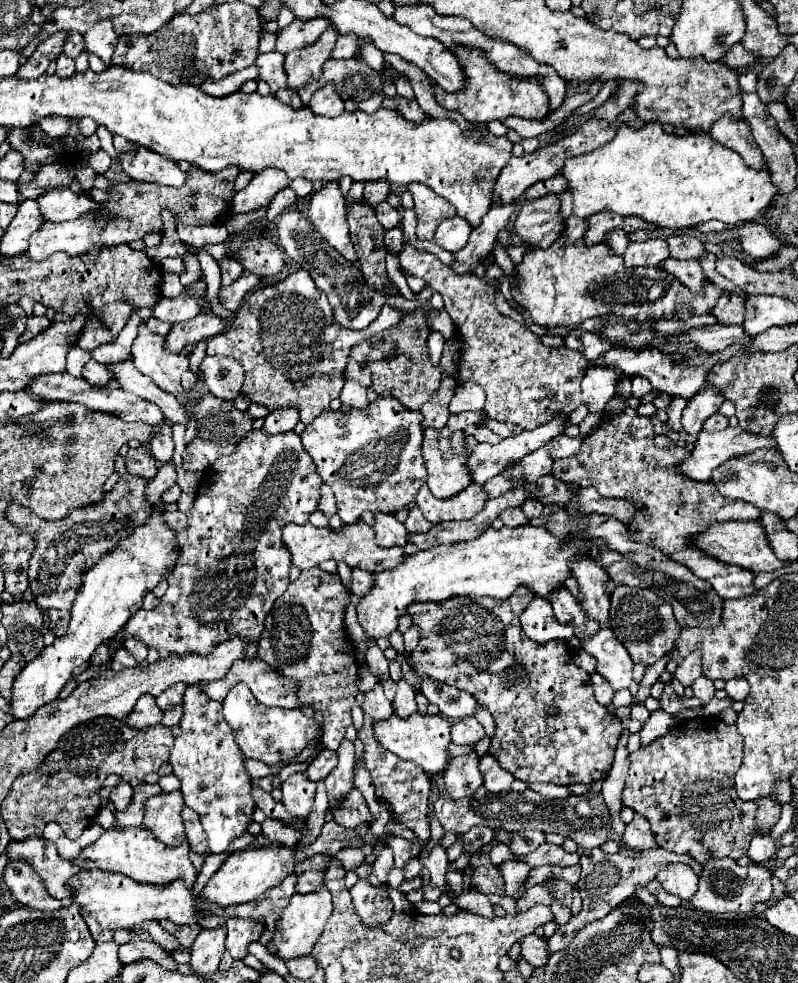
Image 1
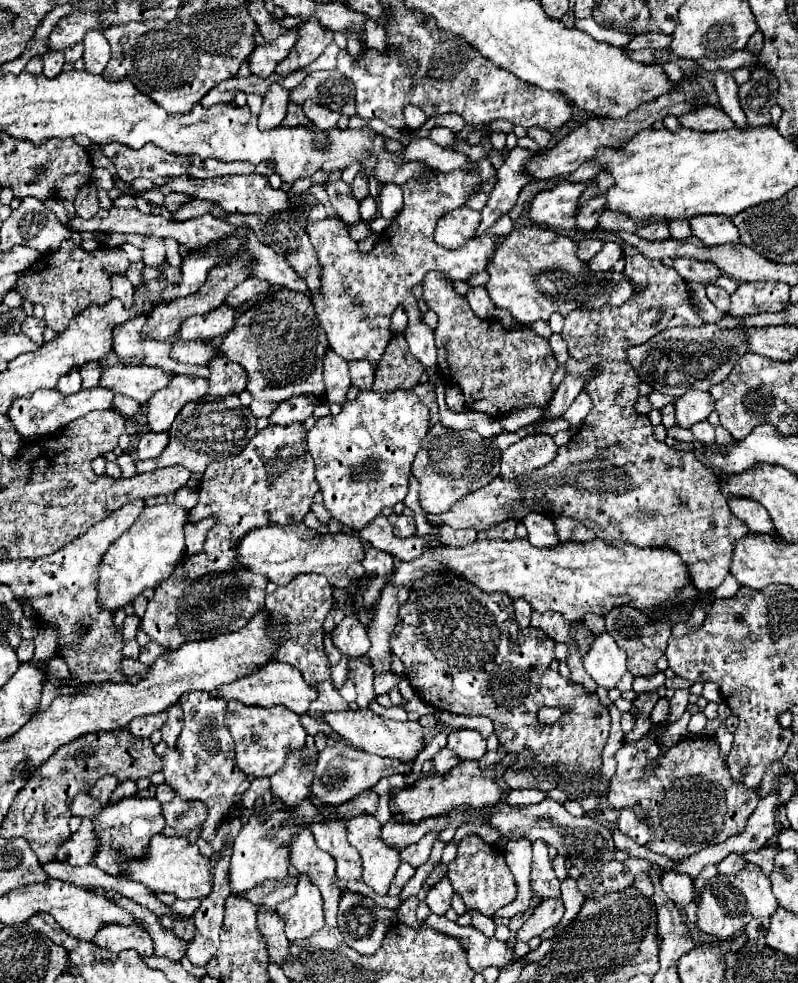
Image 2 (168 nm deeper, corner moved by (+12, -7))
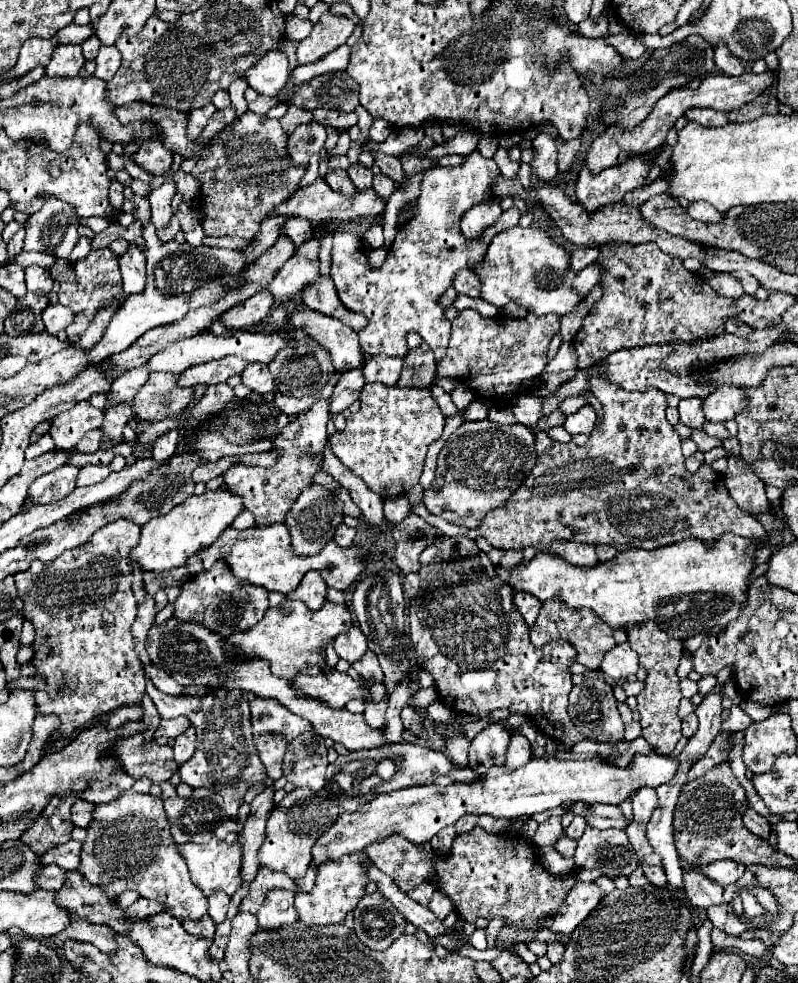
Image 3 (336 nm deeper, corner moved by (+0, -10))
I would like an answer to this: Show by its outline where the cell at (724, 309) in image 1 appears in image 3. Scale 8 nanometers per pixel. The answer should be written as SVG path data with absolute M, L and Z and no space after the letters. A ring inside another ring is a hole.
M715 275L713 279L709 279L709 285L719 295L725 295L725 297L739 297L739 295L743 295L741 283L737 283L737 279L731 277L731 275Z

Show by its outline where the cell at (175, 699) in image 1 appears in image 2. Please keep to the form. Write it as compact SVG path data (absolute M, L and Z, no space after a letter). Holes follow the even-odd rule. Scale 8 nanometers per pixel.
M173 704L167 708L167 722L165 726L161 728L161 734L163 734L163 742L167 742L167 746L173 746L181 728L183 728L183 710L181 710L181 704Z

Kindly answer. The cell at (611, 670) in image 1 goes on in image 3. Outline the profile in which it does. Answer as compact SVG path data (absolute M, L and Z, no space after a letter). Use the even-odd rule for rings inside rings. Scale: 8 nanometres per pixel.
M627 643L615 645L609 653L605 653L601 661L601 671L613 679L627 679L635 675L637 669L639 669L637 653Z

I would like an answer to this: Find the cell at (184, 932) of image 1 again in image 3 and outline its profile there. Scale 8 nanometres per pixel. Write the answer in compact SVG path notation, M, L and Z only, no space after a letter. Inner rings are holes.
M209 915L193 921L183 921L183 929L191 935L201 935L201 937L213 937L215 935L215 923L209 919Z

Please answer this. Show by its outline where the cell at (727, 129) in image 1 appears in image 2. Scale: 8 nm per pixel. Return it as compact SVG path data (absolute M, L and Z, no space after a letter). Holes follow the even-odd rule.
M703 106L693 112L687 112L679 118L681 126L697 130L697 132L717 132L717 130L733 130L735 124L729 120L729 116L717 108L717 106Z

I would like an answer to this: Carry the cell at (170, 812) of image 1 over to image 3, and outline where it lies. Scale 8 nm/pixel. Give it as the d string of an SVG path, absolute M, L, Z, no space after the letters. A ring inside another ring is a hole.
M125 791L111 803L95 805L93 821L87 827L87 837L85 837L83 847L81 847L79 873L89 883L103 887L105 895L109 899L121 895L125 889L131 889L131 891L137 891L139 897L153 899L153 901L159 901L161 905L165 905L167 913L171 917L175 917L177 921L201 919L203 915L207 915L207 899L205 899L203 891L193 883L189 869L187 869L187 863L185 863L183 855L177 853L177 845L171 839L163 801L159 797L153 797L153 795L141 795L135 791Z

